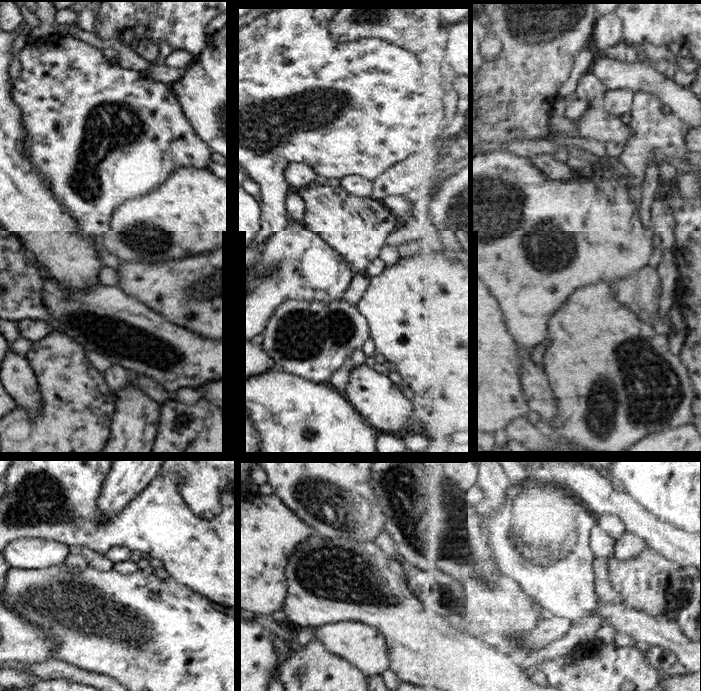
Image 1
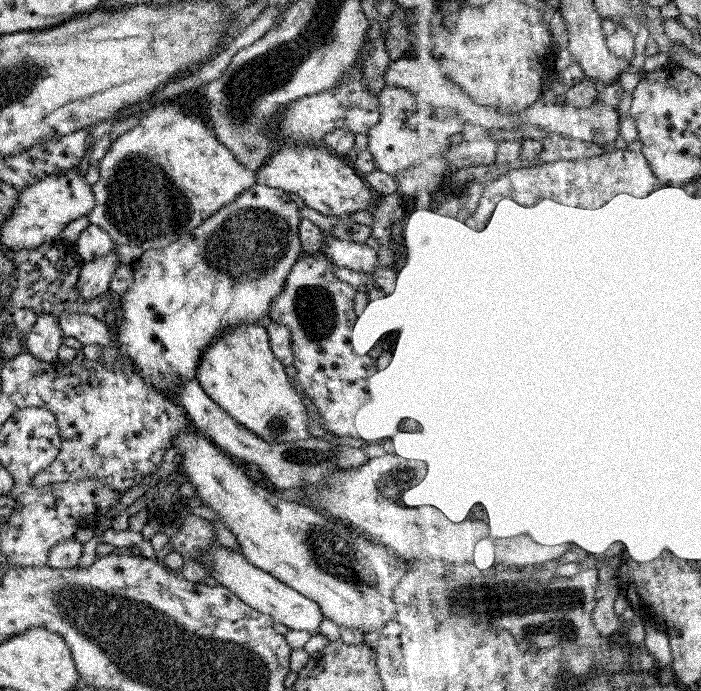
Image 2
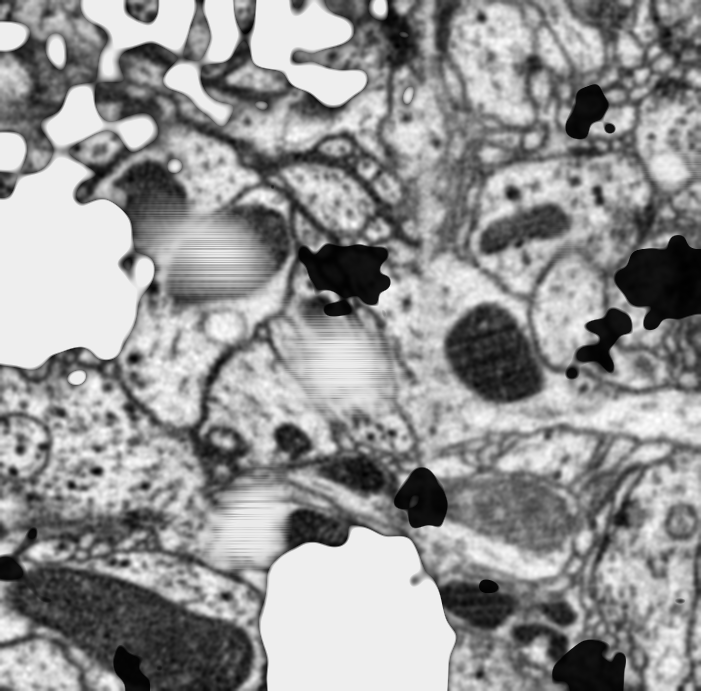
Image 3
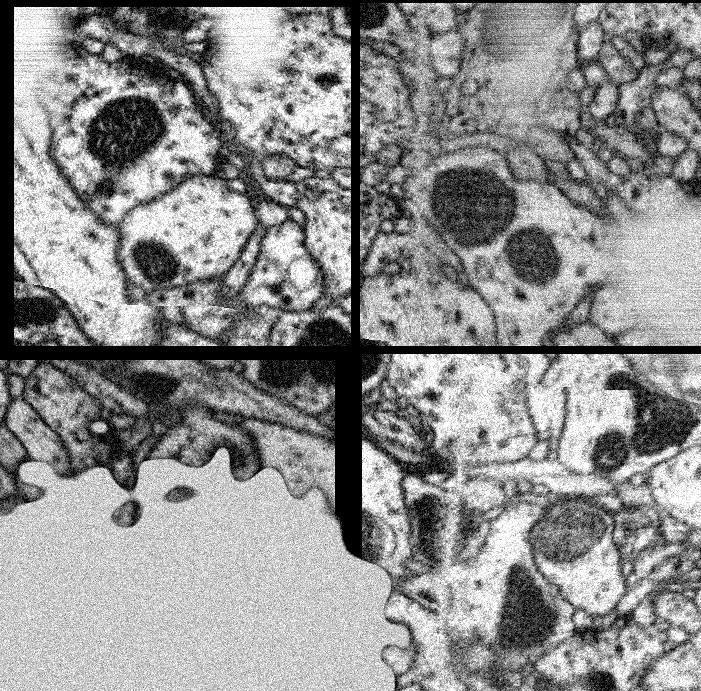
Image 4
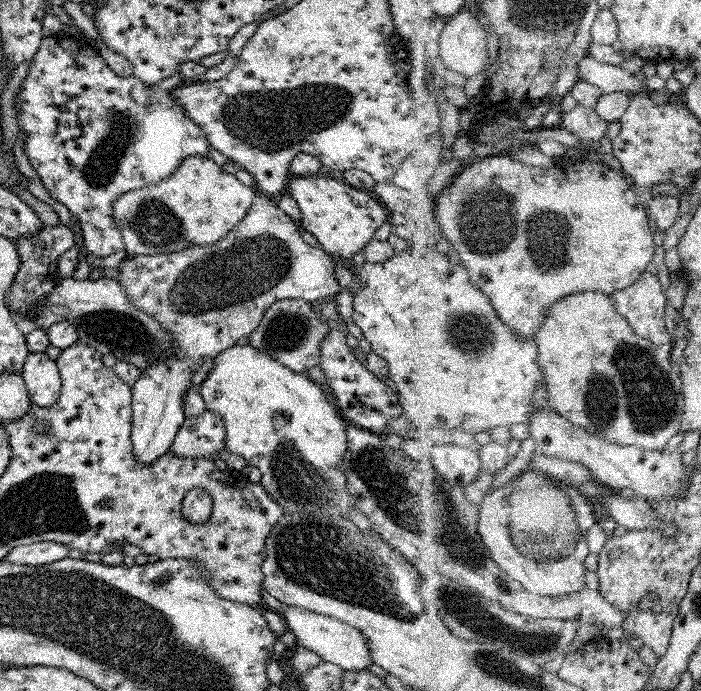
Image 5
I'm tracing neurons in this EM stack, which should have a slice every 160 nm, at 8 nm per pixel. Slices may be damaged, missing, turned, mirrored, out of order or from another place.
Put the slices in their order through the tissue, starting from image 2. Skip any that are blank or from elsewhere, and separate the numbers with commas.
2, 3, 5, 1, 4

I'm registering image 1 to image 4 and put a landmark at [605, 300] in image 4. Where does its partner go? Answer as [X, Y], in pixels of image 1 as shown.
[615, 281]

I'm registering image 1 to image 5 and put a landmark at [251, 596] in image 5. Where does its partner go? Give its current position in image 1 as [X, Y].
[270, 605]

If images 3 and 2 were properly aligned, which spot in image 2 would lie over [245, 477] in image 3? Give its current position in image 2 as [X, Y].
[239, 476]

